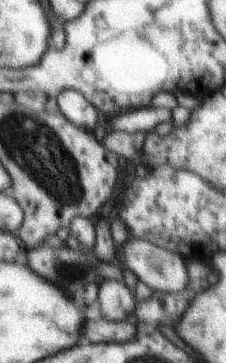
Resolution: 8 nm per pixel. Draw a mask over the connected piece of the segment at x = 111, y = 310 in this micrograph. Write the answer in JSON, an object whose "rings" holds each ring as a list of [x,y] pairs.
{"rings":[[[105,279],[99,285],[99,313],[109,321],[123,321],[133,313],[135,299],[123,283]]]}

